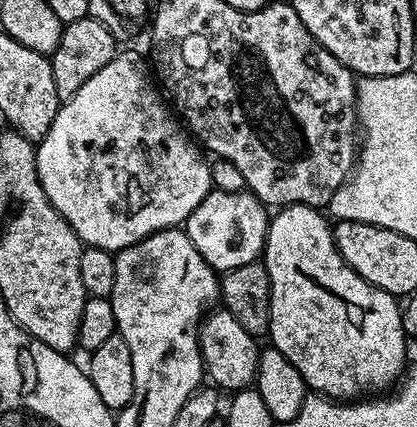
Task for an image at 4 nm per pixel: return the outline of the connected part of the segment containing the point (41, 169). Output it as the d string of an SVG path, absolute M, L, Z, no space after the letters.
M117 52L116 57L110 59L110 63L106 63L106 67L102 67L102 71L98 71L98 75L86 79L86 83L82 83L82 87L78 87L76 94L61 104L58 115L54 115L54 123L50 123L50 131L46 131L44 138L35 146L36 170L38 179L42 183L42 191L46 191L46 199L50 199L54 208L67 219L81 242L87 243L91 248L119 251L146 239L151 233L183 226L194 211L194 207L198 207L198 203L202 203L202 199L206 199L206 195L214 187L209 162L204 161L205 154L202 152L201 146L189 136L185 126L177 120L166 101L166 106L164 106L163 100L165 101L165 98L162 96L161 90L157 88L150 76L150 65L145 54L143 57L140 53Z

